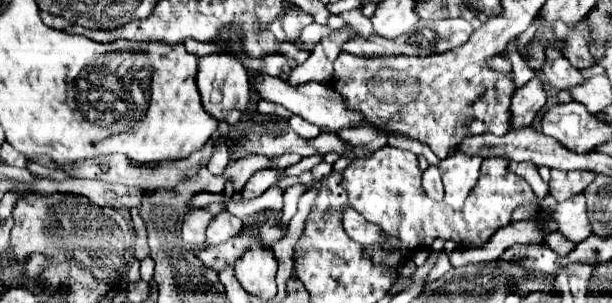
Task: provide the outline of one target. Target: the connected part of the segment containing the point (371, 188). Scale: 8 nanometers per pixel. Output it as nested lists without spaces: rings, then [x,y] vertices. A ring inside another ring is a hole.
[[[383,147],[373,151],[367,159],[353,159],[343,171],[341,179],[347,191],[349,203],[359,211],[369,223],[381,227],[381,243],[367,247],[365,253],[371,255],[371,263],[387,269],[397,269],[413,259],[419,249],[427,249],[431,239],[445,237],[457,241],[461,247],[477,247],[485,243],[493,231],[509,225],[511,211],[535,199],[529,183],[507,171],[507,161],[483,161],[477,184],[470,191],[465,207],[461,211],[449,209],[445,203],[433,201],[421,187],[421,171],[417,167],[417,155],[411,151]],[[397,245],[397,247],[393,247]]]

